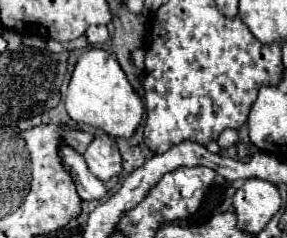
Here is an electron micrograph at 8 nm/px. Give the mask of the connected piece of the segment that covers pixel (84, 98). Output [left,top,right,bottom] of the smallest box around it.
[66,47,144,137]

